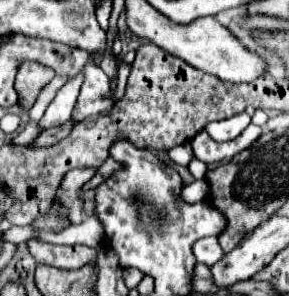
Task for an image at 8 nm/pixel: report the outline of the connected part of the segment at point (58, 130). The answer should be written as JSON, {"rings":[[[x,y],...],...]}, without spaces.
{"rings":[[[70,119],[63,125],[43,130],[37,139],[29,145],[29,147],[49,147],[51,145],[54,145],[60,140],[67,137],[73,127],[74,121]]]}

